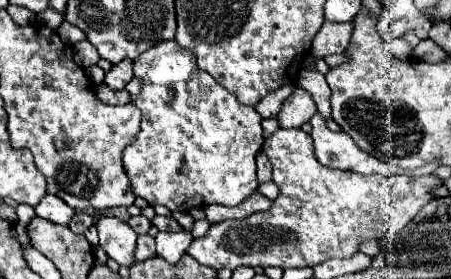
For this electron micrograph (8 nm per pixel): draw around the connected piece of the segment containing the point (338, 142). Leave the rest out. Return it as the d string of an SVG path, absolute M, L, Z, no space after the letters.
M317 113L311 117L309 123L313 125L311 137L315 143L315 155L323 165L331 169L347 169L355 173L381 173L381 175L411 173L397 165L385 165L383 161L361 151L347 133L329 131L325 127L323 117L319 117Z

